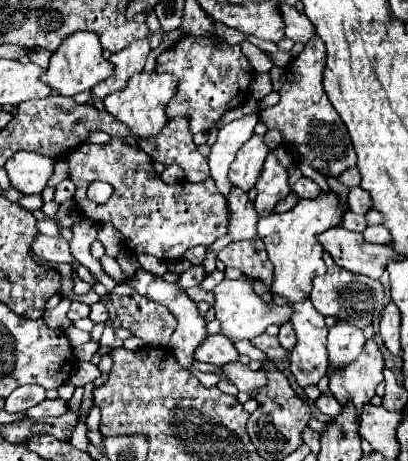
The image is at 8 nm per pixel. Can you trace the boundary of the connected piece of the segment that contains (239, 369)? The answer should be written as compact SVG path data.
M239 360L221 366L221 372L223 372L223 376L229 378L231 384L235 384L241 392L249 392L251 396L253 396L253 388L259 388L265 384L263 370L253 372L249 366L241 364Z

